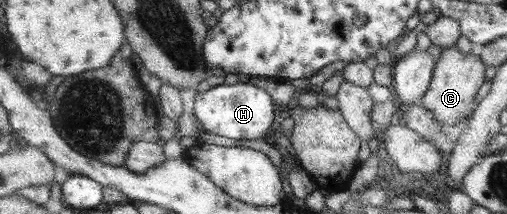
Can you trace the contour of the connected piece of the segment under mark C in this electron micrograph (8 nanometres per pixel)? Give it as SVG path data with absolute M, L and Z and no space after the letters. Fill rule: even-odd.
M444 47L436 60L434 79L427 94L420 100L419 105L427 107L435 113L444 125L457 125L465 116L473 114L477 106L473 103L477 92L485 84L485 70L487 65L480 57L479 51L472 50L469 54L463 53L457 47Z

